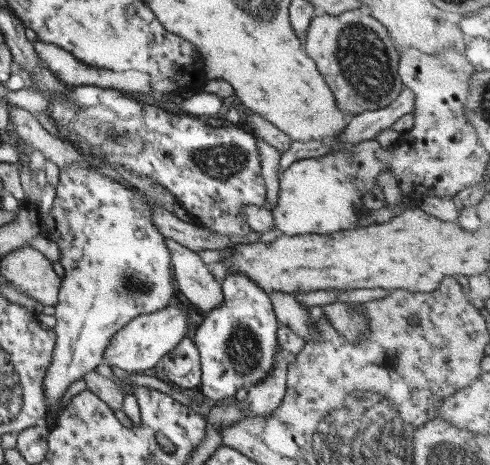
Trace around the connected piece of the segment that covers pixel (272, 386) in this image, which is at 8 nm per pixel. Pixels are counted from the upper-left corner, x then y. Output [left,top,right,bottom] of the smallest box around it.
[247,345,289,417]

